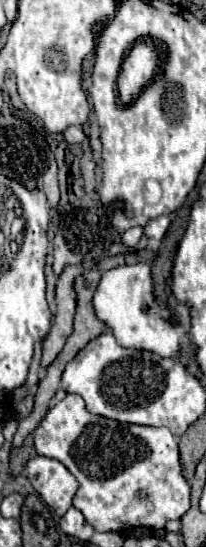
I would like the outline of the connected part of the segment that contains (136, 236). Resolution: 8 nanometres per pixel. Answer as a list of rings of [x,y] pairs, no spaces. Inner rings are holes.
[[[131,227],[129,231],[125,231],[125,233],[121,235],[121,243],[123,243],[125,247],[135,247],[137,241],[141,239],[141,235],[143,235],[143,229],[141,229],[141,227]]]

